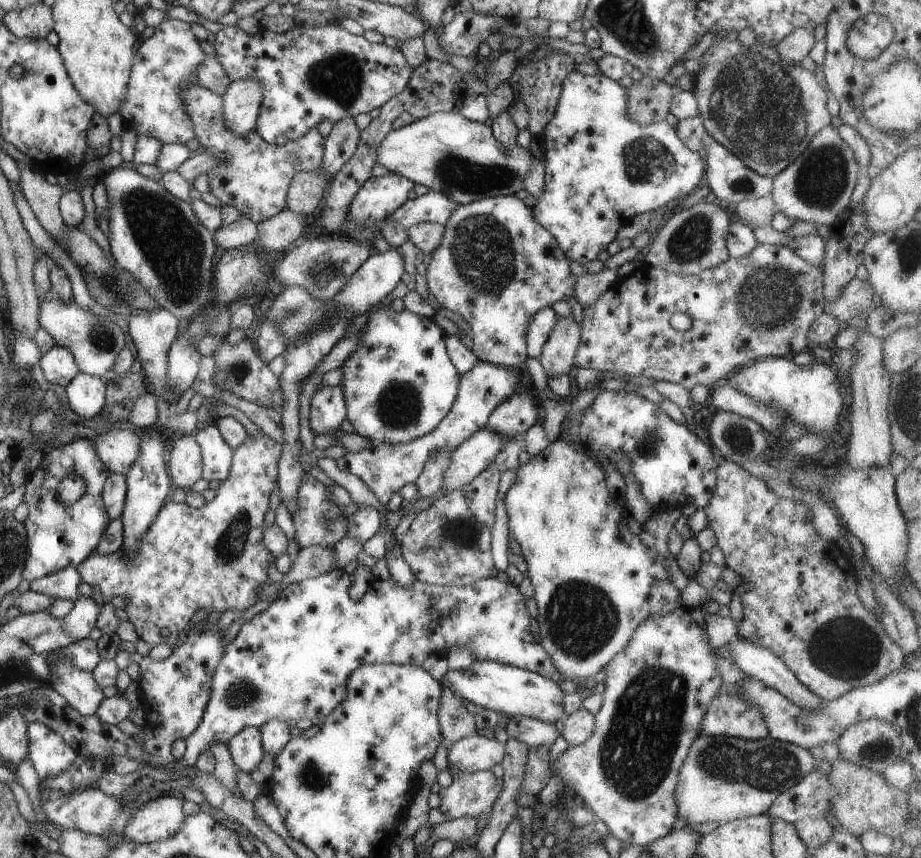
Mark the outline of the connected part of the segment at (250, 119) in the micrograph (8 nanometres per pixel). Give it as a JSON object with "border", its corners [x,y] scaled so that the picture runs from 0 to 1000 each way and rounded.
{"border":[[[274,91],[254,93],[240,114],[241,138],[243,138],[245,149],[252,156],[264,159],[277,149],[284,121],[284,98],[282,96]]]}

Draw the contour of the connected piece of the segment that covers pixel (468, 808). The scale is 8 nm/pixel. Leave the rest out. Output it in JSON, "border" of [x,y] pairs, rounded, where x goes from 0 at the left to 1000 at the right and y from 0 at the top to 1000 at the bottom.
{"border":[[[488,895],[488,900],[491,913],[477,921],[477,942],[482,953],[493,956],[508,951],[519,955],[521,949],[529,949],[531,952],[536,934],[547,916],[546,907],[539,907],[534,896],[502,900]]]}

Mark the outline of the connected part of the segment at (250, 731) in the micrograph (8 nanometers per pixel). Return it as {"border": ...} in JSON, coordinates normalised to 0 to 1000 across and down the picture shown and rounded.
{"border":[[[267,846],[246,865],[252,886],[263,900],[273,901],[287,883],[281,847]]]}

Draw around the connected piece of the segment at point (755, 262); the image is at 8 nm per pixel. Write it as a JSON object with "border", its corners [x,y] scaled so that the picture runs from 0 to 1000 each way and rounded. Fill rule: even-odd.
{"border":[[[823,283],[819,288],[819,291],[815,291],[814,296],[810,296],[810,298],[803,301],[792,300],[788,305],[775,312],[762,315],[760,319],[745,322],[740,322],[740,319],[730,319],[718,312],[710,312],[701,305],[696,305],[696,309],[688,316],[686,322],[671,326],[667,333],[651,343],[651,347],[647,350],[646,354],[643,354],[641,359],[634,359],[631,375],[630,403],[628,403],[625,415],[623,415],[622,427],[625,427],[628,430],[635,429],[655,434],[671,434],[671,436],[680,438],[702,438],[704,441],[710,441],[712,444],[721,443],[732,448],[737,446],[738,450],[749,456],[754,450],[758,450],[758,448],[764,448],[764,450],[773,453],[779,443],[790,438],[793,434],[797,434],[797,431],[803,429],[803,427],[812,428],[820,421],[834,416],[845,417],[853,415],[853,417],[856,417],[856,413],[865,413],[869,411],[871,406],[875,406],[878,399],[877,385],[879,385],[879,378],[886,373],[886,368],[890,368],[890,366],[895,364],[898,357],[894,322],[895,318],[888,310],[884,310],[882,305],[875,305],[875,303],[869,301],[857,287],[833,286],[831,283]],[[736,364],[743,364],[743,366],[747,366],[751,372],[751,380],[749,380],[747,385],[734,385],[734,382],[731,382],[730,378],[727,378],[727,371],[730,371],[732,366],[736,366]]]}

